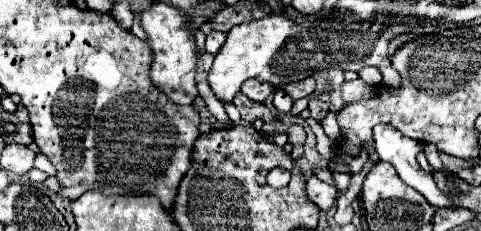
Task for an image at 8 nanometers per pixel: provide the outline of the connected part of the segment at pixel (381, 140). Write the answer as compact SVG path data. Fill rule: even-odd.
M377 124L373 132L375 150L379 152L379 158L383 162L389 162L395 166L401 180L405 180L411 188L421 192L425 200L433 208L457 208L435 184L433 174L421 170L417 164L417 154L423 150L423 144L417 140L411 140L403 136L397 128L391 128L389 124Z

